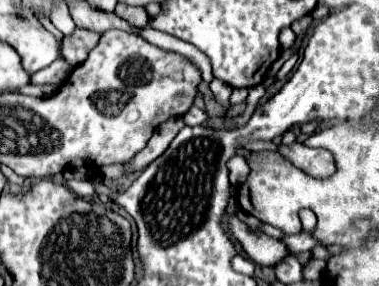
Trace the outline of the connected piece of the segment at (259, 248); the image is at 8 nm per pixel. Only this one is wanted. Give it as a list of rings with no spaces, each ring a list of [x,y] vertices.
[[[232,215],[228,219],[228,229],[238,239],[238,243],[242,245],[242,249],[250,257],[250,261],[254,261],[256,265],[272,267],[284,255],[288,255],[288,249],[284,247],[282,241],[272,239],[272,237],[268,237],[264,233],[258,233],[258,231],[248,229],[248,225],[242,223],[236,215]]]

